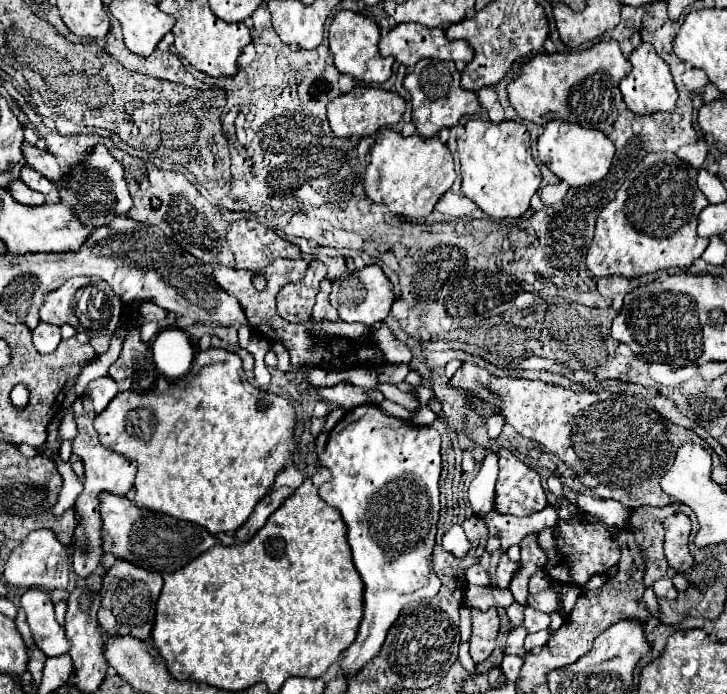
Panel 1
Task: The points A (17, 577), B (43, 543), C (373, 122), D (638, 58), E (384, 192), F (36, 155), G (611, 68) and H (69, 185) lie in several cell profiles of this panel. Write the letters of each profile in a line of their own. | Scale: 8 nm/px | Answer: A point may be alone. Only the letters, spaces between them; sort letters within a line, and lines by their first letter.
A B
C
D
E
F
G
H

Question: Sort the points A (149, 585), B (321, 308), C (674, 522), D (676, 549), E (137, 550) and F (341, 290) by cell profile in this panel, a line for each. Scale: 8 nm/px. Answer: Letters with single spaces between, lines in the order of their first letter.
A
B
C D
E
F

